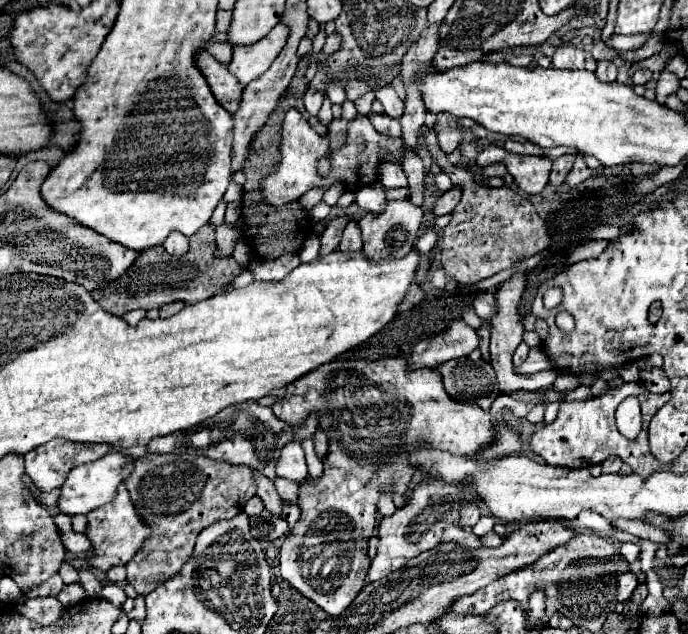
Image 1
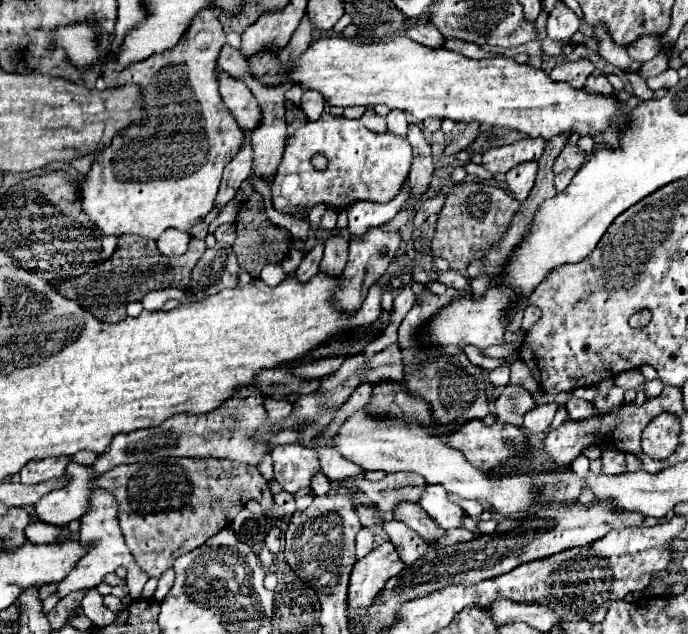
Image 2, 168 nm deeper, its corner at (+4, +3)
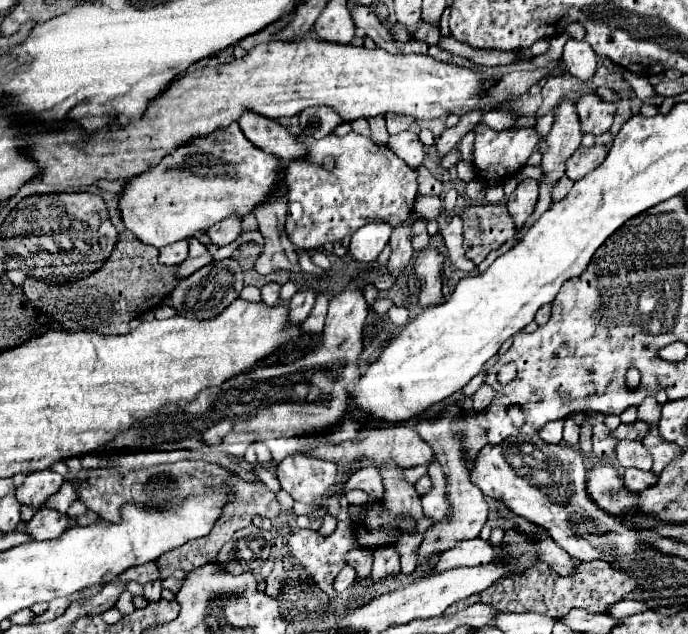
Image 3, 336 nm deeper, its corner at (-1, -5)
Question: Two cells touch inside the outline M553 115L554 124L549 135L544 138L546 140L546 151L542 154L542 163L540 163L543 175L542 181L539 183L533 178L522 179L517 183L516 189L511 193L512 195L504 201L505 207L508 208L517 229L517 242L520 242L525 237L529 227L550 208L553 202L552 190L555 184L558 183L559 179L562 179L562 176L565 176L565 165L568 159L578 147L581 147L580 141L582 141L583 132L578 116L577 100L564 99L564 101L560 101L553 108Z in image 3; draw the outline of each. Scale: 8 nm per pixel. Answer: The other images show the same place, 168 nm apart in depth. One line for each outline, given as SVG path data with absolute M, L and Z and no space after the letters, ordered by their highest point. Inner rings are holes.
M564 99L564 101L560 101L559 104L553 108L553 115L554 124L551 127L552 129L549 135L544 138L546 140L546 151L542 154L542 163L540 163L543 177L539 183L539 197L534 206L534 211L530 214L529 220L526 220L525 226L523 226L521 230L517 230L517 242L520 242L520 240L525 237L529 227L550 208L553 202L552 190L555 184L558 183L559 179L562 179L562 176L565 176L565 165L568 159L574 154L574 151L576 151L578 147L581 147L580 141L582 141L583 132L578 116L577 100Z
M528 178L517 183L516 189L505 201L505 207L513 218L517 230L525 226L539 197L539 181Z

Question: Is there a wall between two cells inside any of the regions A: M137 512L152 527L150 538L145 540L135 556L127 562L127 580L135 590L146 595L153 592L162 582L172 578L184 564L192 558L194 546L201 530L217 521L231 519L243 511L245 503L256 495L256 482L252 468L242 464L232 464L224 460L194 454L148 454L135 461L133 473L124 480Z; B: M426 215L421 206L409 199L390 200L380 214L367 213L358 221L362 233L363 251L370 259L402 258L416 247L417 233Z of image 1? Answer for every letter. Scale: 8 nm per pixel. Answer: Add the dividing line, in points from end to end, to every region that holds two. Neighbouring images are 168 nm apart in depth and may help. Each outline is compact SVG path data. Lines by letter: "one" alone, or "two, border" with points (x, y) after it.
A: one
B: one

